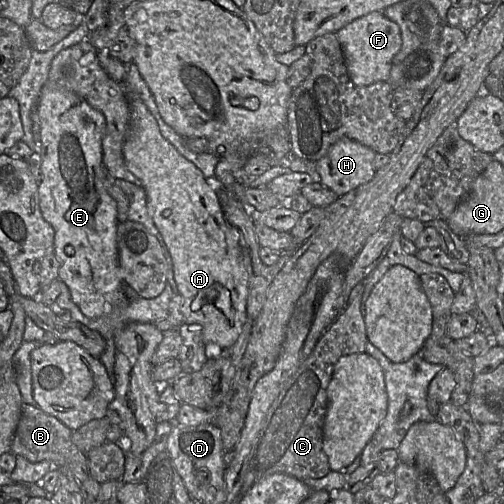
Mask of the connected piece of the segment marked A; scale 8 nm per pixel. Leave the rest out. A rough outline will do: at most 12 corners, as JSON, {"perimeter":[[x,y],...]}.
{"perimeter":[[129,98],[127,168],[170,253],[185,323],[232,346],[239,233],[216,187]]}

